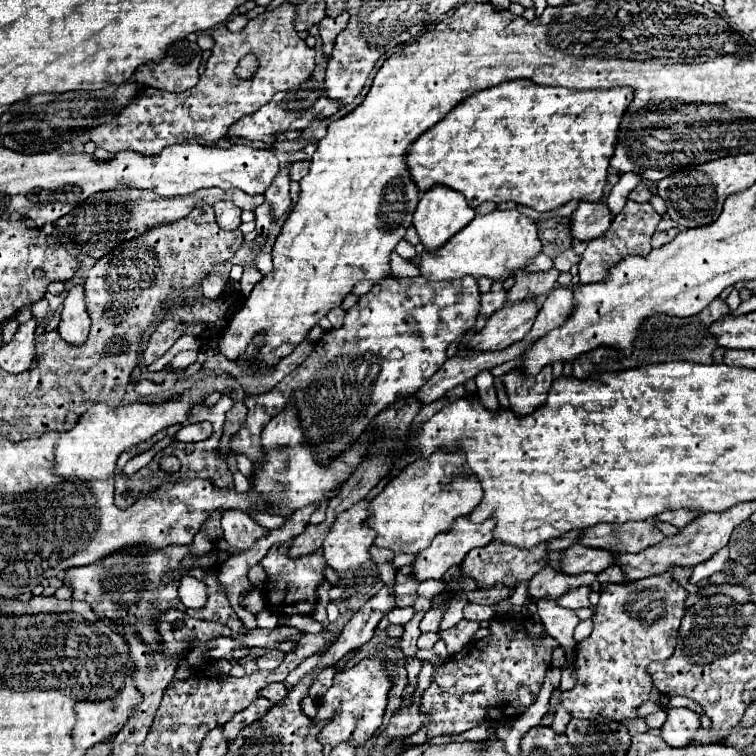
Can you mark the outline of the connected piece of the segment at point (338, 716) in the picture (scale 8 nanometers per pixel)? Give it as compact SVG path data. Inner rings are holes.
M382 654L366 658L352 668L338 672L334 676L332 688L318 700L316 720L324 718L330 720L330 724L320 730L318 740L330 746L338 746L338 742L352 742L354 746L364 744L368 738L376 734L376 730L382 724L388 690L390 690L390 678Z

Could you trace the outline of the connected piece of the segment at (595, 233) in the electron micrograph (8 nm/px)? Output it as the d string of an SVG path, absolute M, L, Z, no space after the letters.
M578 202L572 214L572 236L578 240L592 240L602 236L612 224L612 212L604 202Z

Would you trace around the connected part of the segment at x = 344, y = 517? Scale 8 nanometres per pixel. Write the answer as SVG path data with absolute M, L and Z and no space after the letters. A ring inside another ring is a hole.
M362 500L356 506L352 506L350 510L342 512L336 522L330 528L330 534L324 540L324 558L328 562L330 568L334 568L336 572L348 572L348 570L358 570L362 564L366 564L370 560L370 546L374 544L376 532L372 532L372 528L364 526L364 518L368 516L368 502Z

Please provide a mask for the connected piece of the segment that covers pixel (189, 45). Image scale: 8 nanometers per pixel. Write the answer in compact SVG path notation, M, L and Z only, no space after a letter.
M176 40L168 46L164 58L160 62L148 62L134 72L134 80L138 84L154 86L168 92L186 92L188 88L198 84L198 66L200 54L196 42Z

